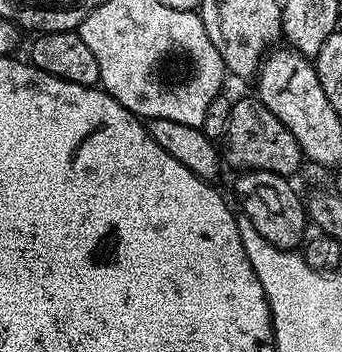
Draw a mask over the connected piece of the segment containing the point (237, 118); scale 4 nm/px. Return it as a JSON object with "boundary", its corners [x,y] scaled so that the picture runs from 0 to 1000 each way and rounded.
{"boundary":[[[690,278],[670,321],[670,366],[646,398],[646,440],[675,474],[719,486],[795,486],[798,494],[851,503],[883,463],[886,426],[868,412],[868,389],[833,366],[833,355],[754,278]]]}

